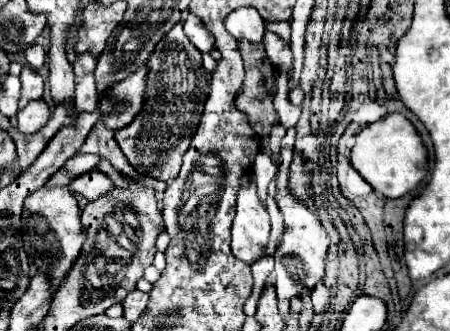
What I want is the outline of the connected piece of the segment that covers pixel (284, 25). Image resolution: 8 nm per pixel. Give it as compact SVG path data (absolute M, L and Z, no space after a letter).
M285 21L285 22L267 23L266 29L276 33L278 36L283 38L285 41L290 42L290 35L291 35L290 22Z

